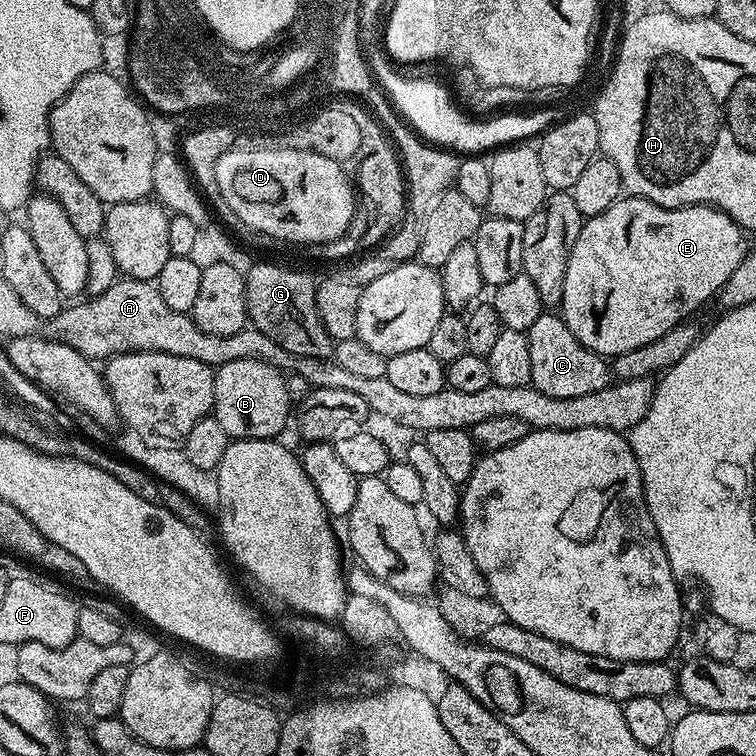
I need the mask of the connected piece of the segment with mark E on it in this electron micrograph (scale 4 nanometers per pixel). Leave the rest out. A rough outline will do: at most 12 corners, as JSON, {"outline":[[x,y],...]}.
{"outline":[[708,204],[583,221],[559,311],[599,356],[696,314],[750,251]]}

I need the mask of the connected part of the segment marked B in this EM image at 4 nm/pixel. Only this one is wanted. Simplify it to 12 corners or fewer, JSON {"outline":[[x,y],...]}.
{"outline":[[261,360],[219,365],[212,412],[232,440],[289,423],[285,373]]}

